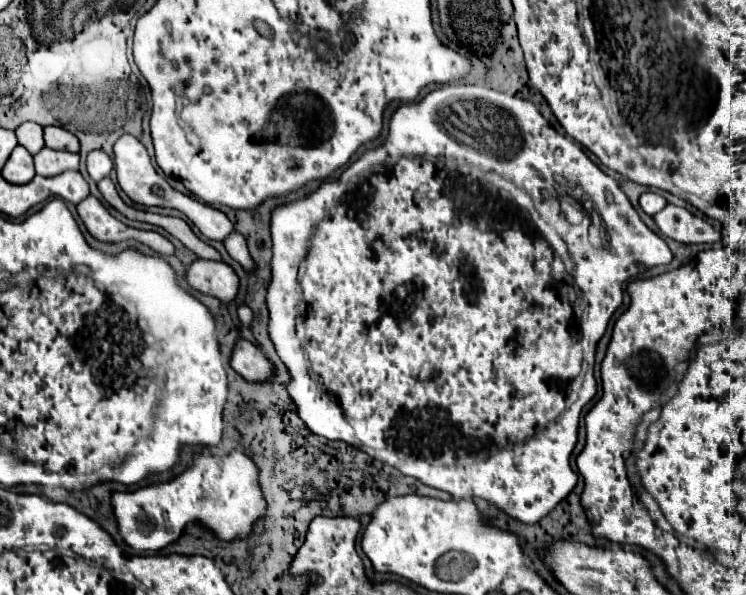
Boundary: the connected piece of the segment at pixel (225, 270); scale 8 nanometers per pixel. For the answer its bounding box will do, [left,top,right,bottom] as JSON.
[188,260,240,302]

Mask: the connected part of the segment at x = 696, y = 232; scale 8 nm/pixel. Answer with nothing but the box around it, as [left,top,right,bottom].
[654,204,720,244]

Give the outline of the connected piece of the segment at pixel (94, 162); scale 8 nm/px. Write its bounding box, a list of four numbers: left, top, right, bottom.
[86,150,114,182]

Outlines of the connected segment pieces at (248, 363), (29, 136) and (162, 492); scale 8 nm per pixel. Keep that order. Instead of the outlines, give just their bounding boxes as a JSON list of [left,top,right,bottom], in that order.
[[230,338,276,384],[16,122,44,154],[112,450,266,552]]

